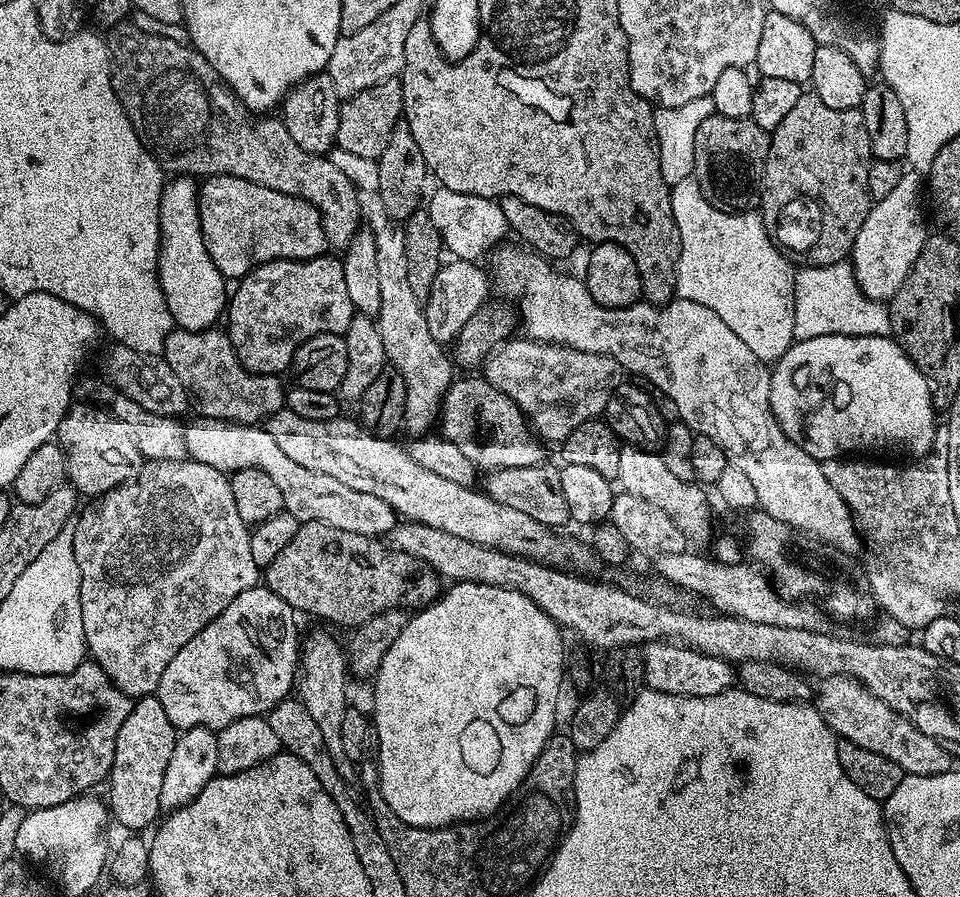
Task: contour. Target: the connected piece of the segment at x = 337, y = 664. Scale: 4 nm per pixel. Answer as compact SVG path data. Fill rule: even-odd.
M316 632L309 640L305 639L302 644L302 671L298 676L298 698L310 710L318 730L322 730L322 739L326 742L326 750L330 752L330 758L338 770L338 774L346 782L352 782L357 779L357 765L350 758L346 758L346 750L342 750L342 718L350 706L348 700L348 680L350 681L350 672L346 667L346 652L334 637L328 632Z

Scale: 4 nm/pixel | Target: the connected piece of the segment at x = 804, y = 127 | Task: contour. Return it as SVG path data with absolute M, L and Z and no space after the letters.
M814 94L798 98L786 118L771 129L764 176L760 179L758 211L777 245L809 268L843 261L855 246L855 239L869 212L868 179L872 161L870 134L866 134L866 122L859 108L833 110Z

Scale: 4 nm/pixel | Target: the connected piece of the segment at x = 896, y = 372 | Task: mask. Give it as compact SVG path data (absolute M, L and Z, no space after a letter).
M819 336L796 340L771 369L770 406L780 429L806 454L826 461L849 454L868 454L871 448L880 452L905 452L905 457L928 455L938 427L937 409L932 407L926 378L918 374L914 362L888 336L850 337Z

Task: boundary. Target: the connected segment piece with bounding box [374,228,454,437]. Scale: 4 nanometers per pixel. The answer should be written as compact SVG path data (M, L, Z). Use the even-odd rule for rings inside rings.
M379 229L376 232L374 251L378 265L378 283L382 304L380 312L374 318L380 329L384 359L391 367L402 374L402 382L406 382L406 410L404 411L404 428L412 431L413 437L425 435L428 428L437 423L440 404L454 379L453 361L444 351L445 345L434 340L427 329L424 317L424 304L410 287L410 270L406 266L406 238L403 231Z

